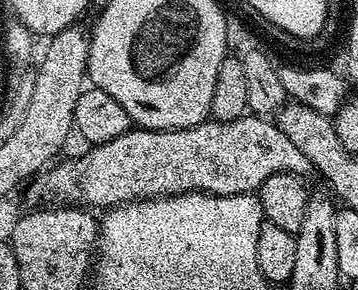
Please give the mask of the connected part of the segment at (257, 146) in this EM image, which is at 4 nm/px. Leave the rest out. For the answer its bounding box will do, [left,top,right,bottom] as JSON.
[27,114,313,210]

